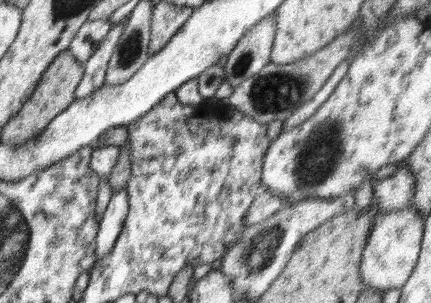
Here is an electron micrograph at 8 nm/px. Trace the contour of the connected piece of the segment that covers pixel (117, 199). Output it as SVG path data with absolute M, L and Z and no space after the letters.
M121 188L112 193L110 203L98 223L95 250L98 260L105 257L115 245L123 222L127 219L127 213L129 213L128 193L126 188Z

